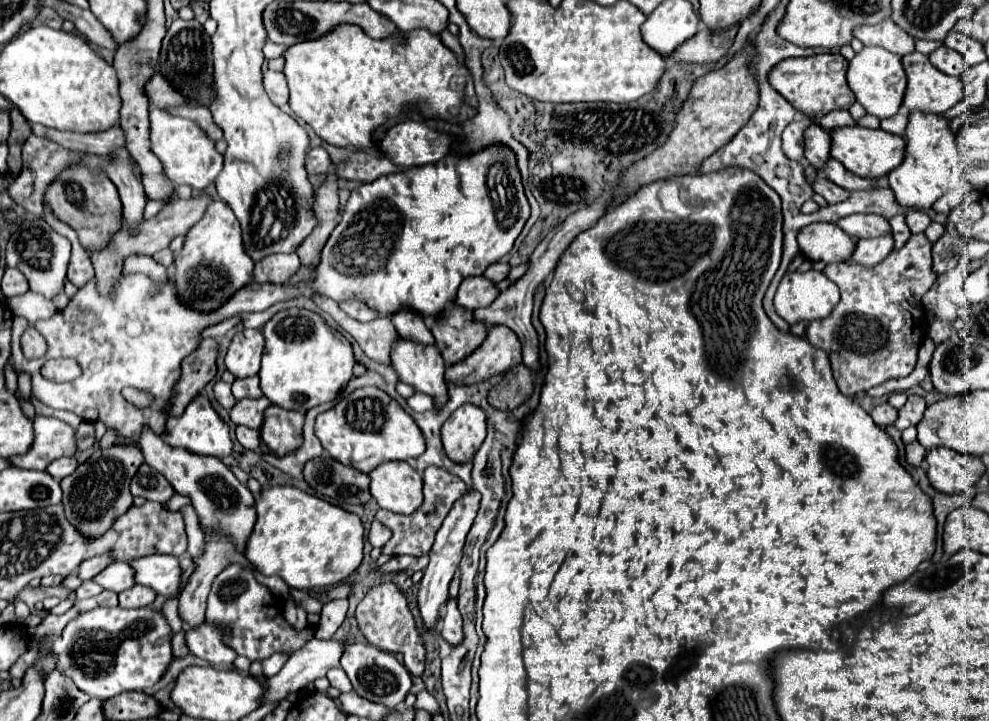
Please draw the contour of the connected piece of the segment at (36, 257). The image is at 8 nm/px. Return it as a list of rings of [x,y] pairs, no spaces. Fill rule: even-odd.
[[[43,218],[23,220],[7,242],[7,266],[21,270],[29,280],[31,290],[41,292],[49,300],[63,288],[69,254],[71,254],[69,240],[57,234]]]

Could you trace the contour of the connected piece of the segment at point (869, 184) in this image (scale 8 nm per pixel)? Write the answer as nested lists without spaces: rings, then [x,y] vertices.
[[[829,156],[829,160],[823,164],[823,174],[825,174],[831,182],[839,184],[839,186],[845,188],[845,190],[875,188],[875,186],[877,186],[877,182],[873,182],[873,180],[861,180],[859,176],[853,176],[853,174],[851,174],[849,170],[845,170],[845,166],[843,166],[839,160],[835,160],[833,156]]]

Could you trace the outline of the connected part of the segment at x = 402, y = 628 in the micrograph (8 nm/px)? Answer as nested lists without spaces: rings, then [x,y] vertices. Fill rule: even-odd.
[[[383,582],[377,584],[369,590],[369,594],[359,602],[357,612],[355,612],[357,624],[361,628],[361,632],[365,634],[365,638],[369,640],[369,644],[385,650],[385,652],[399,652],[403,654],[405,660],[405,668],[415,674],[421,676],[423,668],[425,668],[425,646],[423,646],[423,638],[417,630],[415,618],[407,606],[405,594],[399,590],[399,586],[395,582]]]

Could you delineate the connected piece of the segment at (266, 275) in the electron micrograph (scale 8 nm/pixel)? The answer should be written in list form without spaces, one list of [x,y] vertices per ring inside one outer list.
[[[295,252],[293,254],[273,254],[255,264],[253,280],[259,284],[263,284],[263,282],[285,284],[299,270],[299,266],[301,264],[299,264]]]

